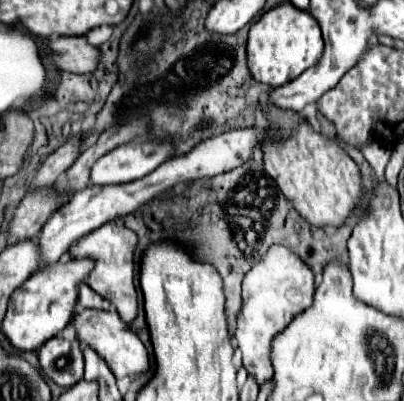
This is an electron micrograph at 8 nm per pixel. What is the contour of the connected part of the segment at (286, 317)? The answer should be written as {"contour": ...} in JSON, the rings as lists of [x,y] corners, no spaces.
{"contour":[[[271,246],[263,258],[259,258],[243,278],[243,304],[237,314],[237,346],[243,352],[243,366],[249,374],[257,378],[257,384],[263,384],[273,376],[271,366],[271,342],[275,334],[291,322],[295,314],[307,310],[313,302],[313,272],[311,268],[295,256],[285,246]]]}

